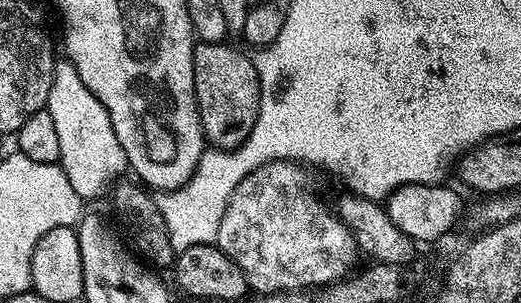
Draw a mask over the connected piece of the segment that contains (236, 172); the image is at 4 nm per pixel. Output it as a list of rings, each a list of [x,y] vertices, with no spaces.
[[[243,145],[233,151],[203,148],[198,166],[186,183],[178,189],[159,192],[156,197],[160,215],[164,215],[164,223],[170,232],[172,247],[181,251],[197,245],[215,244],[220,231],[220,219],[228,207],[232,191],[236,191],[238,184],[253,170],[252,157],[248,157]]]

